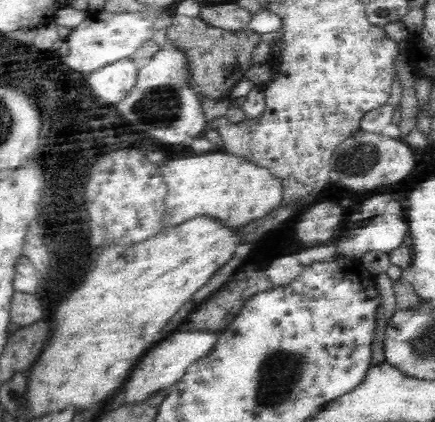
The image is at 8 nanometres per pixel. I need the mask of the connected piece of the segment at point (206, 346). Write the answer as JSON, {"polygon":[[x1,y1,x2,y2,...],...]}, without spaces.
{"polygon":[[195,330,179,331,167,335,159,340,150,350,146,352,144,358,136,364,127,378,124,389,124,399,122,406,138,406,150,399,154,394,170,389,177,382,182,380,185,370,192,362,208,354,214,348,215,342,218,342,219,333]]}

